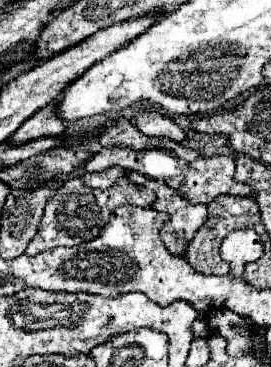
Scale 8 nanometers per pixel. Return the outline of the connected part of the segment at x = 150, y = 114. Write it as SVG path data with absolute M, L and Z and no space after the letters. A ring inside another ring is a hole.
M142 110L134 116L136 128L146 136L156 138L170 138L174 142L182 142L186 138L186 132L168 116L158 114L154 110Z

